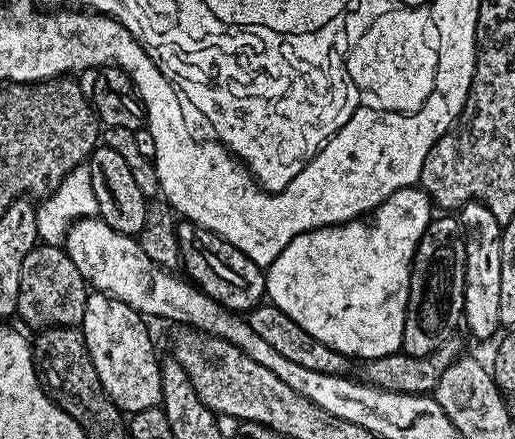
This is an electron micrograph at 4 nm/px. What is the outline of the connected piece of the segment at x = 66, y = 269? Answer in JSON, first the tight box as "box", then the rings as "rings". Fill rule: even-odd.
{"box":[17,243,91,329],"rings":[[[38,243],[23,258],[23,274],[19,278],[19,302],[17,316],[26,329],[76,328],[83,322],[83,310],[87,310],[87,298],[91,288],[86,283],[64,247]]]}

